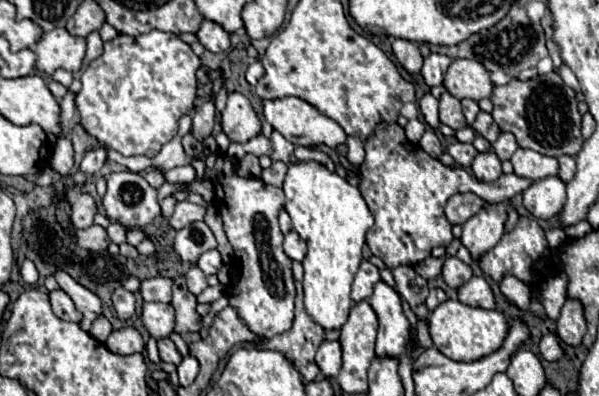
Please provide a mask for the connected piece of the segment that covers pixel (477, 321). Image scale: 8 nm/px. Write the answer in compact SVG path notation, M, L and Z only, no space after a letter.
M445 300L429 316L429 332L431 332L433 344L445 356L459 360L459 362L475 362L483 356L489 356L503 344L503 340L509 332L509 322L497 310L471 308L459 300Z

